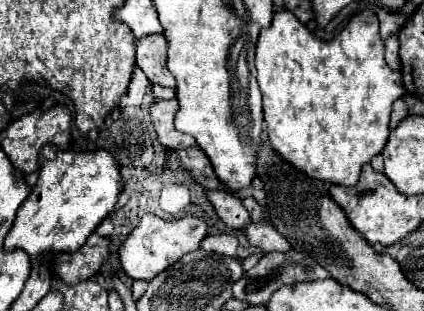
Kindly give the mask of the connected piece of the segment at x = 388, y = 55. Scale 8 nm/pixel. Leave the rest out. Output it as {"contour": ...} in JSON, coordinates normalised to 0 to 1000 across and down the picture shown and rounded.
{"contour":[[[932,109],[908,129],[908,193],[922,225],[941,225],[941,122]]]}

